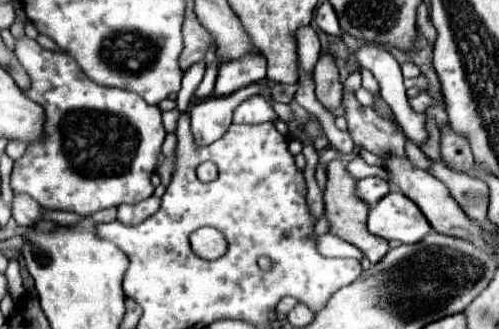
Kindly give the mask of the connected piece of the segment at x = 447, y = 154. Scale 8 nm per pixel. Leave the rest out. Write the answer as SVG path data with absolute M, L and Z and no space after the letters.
M442 128L442 156L444 162L450 164L456 172L466 172L474 166L474 158L470 146L464 136L458 136L452 128Z

